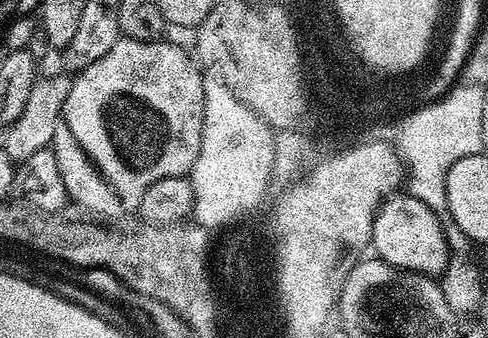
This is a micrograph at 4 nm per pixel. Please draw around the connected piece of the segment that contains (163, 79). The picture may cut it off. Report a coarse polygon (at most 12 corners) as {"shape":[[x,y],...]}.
{"shape":[[123,37],[74,74],[68,198],[138,210],[201,151],[204,74]]}

